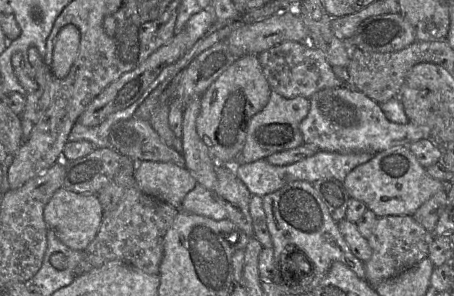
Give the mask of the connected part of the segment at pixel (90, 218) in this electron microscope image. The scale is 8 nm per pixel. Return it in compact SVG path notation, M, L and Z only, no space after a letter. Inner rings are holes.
M58 189L44 208L44 219L48 228L53 230L57 238L73 250L84 251L96 237L102 223L104 211L97 198L97 194L79 194L66 189Z

